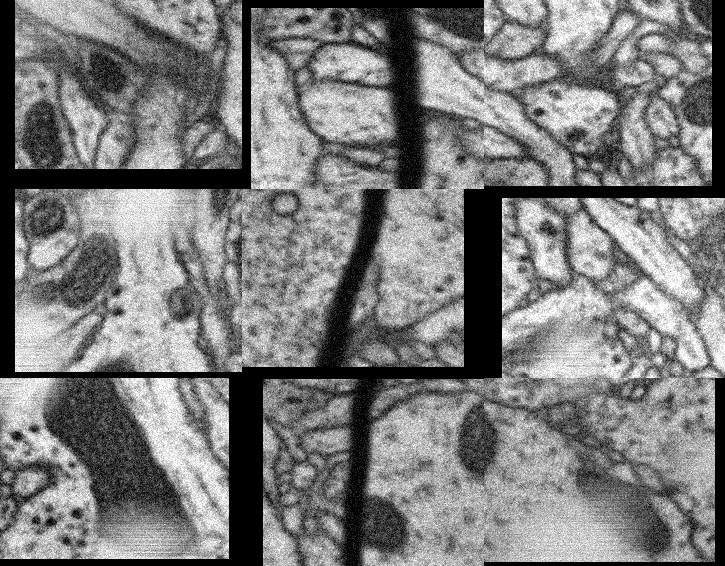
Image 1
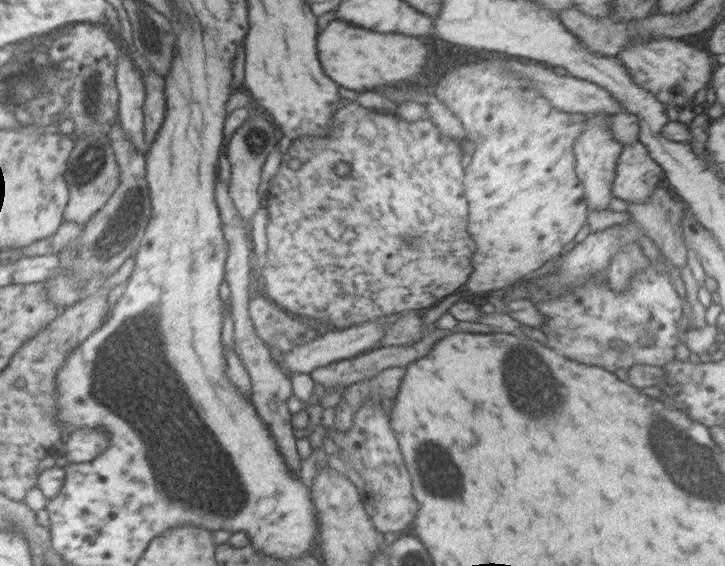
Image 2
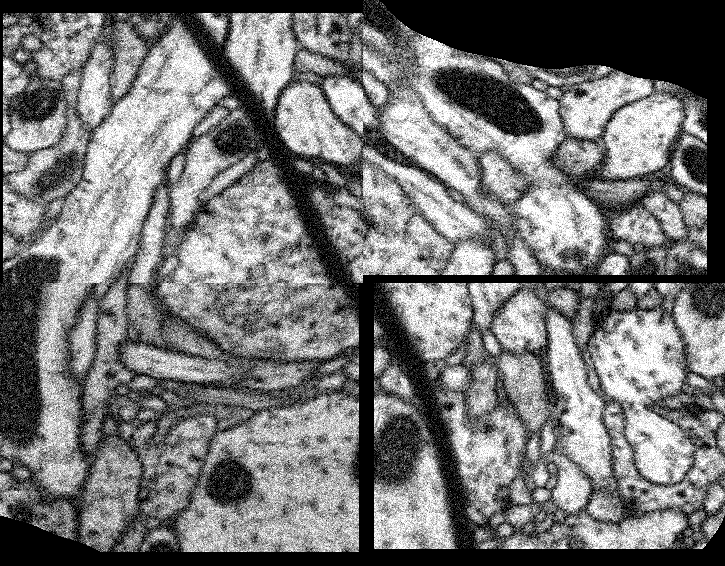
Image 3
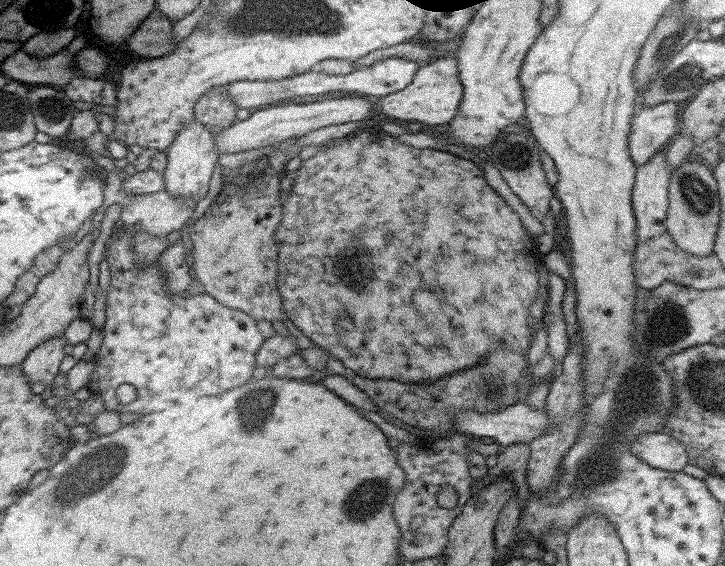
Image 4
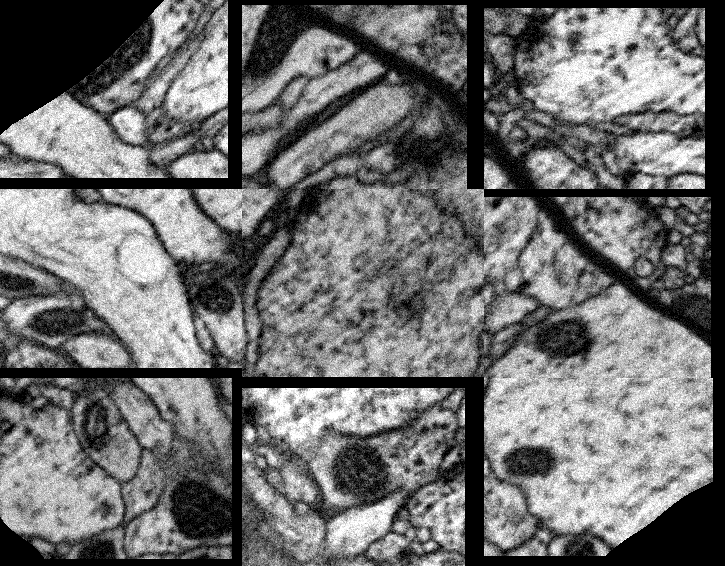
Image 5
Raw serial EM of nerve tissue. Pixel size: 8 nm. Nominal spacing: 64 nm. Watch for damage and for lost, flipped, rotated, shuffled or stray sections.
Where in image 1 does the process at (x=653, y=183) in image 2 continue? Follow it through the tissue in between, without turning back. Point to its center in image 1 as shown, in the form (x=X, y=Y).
(x=591, y=254)

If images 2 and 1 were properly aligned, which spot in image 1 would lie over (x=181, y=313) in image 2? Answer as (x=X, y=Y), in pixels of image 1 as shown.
(x=159, y=359)

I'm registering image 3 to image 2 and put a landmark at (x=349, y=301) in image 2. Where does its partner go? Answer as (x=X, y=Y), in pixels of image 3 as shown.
(x=244, y=332)

